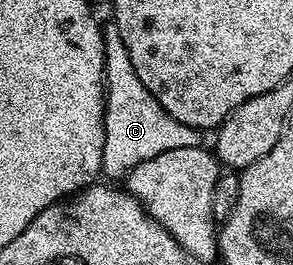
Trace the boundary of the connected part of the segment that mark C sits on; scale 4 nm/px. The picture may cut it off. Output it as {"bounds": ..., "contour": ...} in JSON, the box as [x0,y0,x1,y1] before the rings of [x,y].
{"bounds":[102,23,200,181],"contour":[[[115,23],[105,28],[103,45],[103,170],[102,175],[112,181],[122,181],[133,170],[133,166],[141,166],[149,158],[157,158],[157,154],[165,154],[165,150],[185,150],[185,146],[200,147],[200,129],[187,126],[185,122],[177,122],[173,114],[166,112],[145,90],[145,82],[137,78],[137,70],[133,70],[133,62],[129,62],[129,50],[125,42],[121,42],[121,34]]]}

